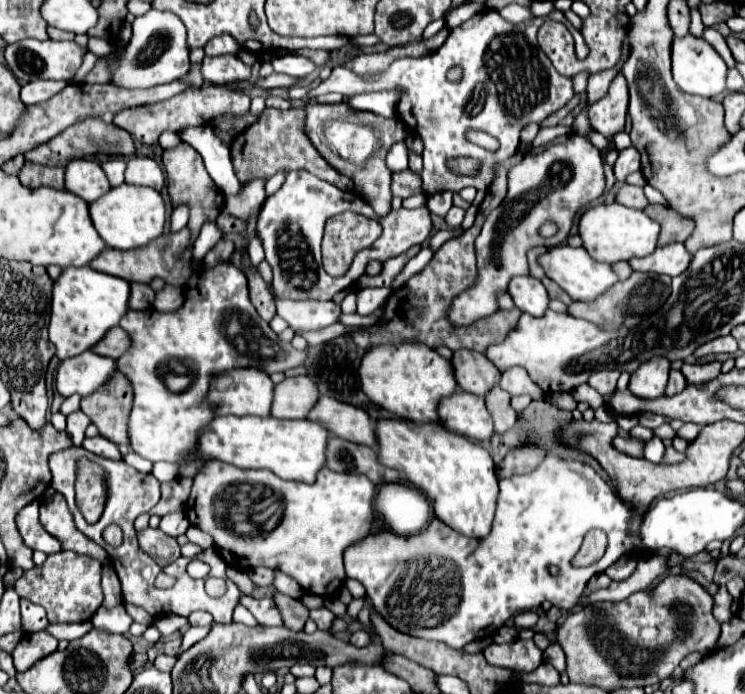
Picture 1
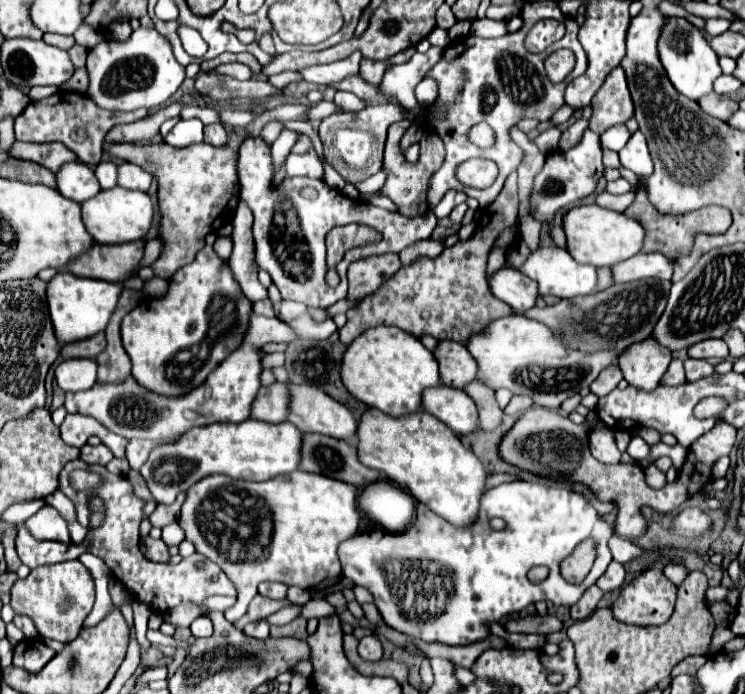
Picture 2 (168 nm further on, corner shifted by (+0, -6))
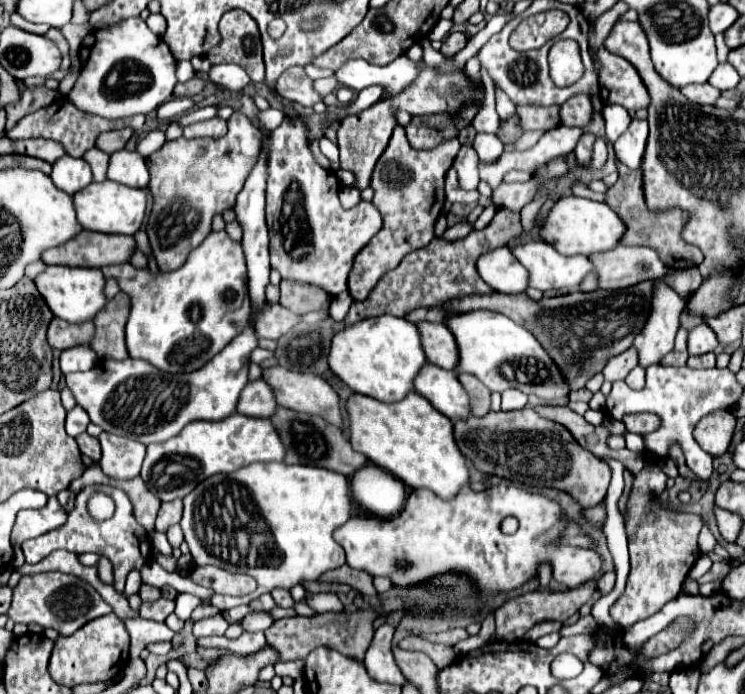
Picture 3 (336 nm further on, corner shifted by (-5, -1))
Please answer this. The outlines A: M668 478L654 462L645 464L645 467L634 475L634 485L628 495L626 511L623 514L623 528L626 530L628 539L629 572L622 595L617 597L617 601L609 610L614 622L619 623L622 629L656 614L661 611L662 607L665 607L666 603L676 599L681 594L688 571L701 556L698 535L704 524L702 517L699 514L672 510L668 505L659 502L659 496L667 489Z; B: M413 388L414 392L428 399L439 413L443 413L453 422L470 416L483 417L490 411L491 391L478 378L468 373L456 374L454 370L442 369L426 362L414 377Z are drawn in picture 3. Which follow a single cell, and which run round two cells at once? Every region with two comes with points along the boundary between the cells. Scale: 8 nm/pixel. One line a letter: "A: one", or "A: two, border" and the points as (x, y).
A: one
B: two, border (458, 374), (457, 380), (468, 396), (471, 415)

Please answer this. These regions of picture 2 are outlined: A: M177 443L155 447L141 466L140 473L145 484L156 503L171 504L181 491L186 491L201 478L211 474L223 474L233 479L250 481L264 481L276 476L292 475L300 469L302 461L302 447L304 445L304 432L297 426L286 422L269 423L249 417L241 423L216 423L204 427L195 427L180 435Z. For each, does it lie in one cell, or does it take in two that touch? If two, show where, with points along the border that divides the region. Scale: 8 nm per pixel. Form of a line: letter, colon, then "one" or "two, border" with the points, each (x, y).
A: one

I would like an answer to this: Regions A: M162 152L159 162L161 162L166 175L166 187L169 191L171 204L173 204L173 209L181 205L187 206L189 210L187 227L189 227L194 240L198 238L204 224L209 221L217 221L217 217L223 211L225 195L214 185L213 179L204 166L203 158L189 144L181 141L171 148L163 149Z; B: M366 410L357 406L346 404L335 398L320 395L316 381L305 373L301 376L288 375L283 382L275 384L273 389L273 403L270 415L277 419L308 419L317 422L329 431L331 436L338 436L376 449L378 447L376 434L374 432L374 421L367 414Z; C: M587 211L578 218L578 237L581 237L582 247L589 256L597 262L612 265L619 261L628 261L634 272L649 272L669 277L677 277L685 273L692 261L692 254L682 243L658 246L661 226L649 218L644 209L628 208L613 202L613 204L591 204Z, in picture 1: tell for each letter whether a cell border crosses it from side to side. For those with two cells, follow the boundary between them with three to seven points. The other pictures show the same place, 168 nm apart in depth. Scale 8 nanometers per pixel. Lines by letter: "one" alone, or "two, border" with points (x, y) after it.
A: one
B: two, border (320, 395), (305, 415), (306, 418)
C: two, border (657, 245), (651, 253), (630, 257), (627, 260)

